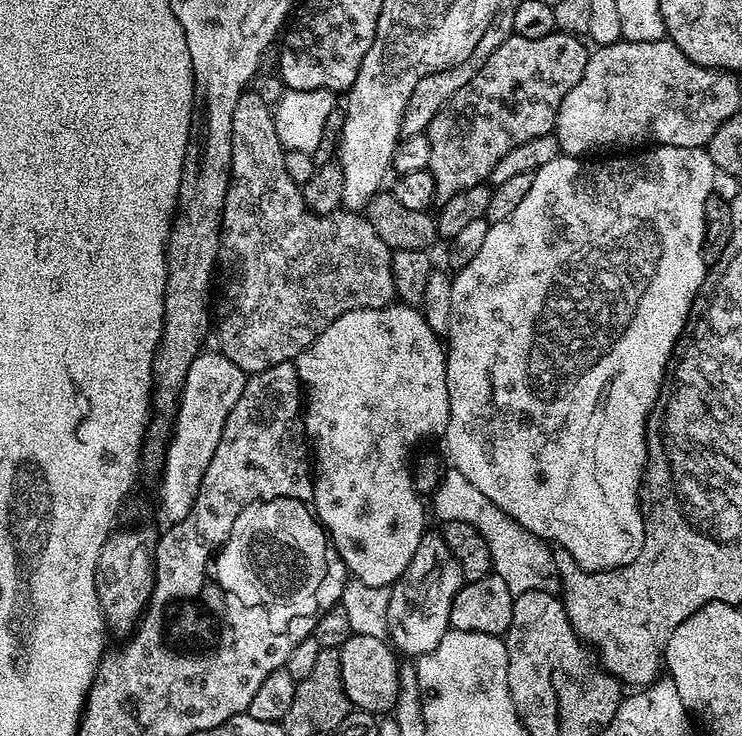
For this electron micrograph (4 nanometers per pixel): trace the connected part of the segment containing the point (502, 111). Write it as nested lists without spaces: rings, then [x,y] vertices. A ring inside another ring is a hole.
[[[551,32],[546,34],[546,38],[522,38],[515,34],[510,38],[506,38],[506,42],[502,42],[502,46],[498,46],[498,50],[494,50],[494,54],[490,54],[490,58],[486,58],[486,66],[482,66],[482,70],[478,70],[478,74],[474,78],[470,78],[470,82],[466,82],[466,86],[462,86],[462,90],[458,90],[458,94],[454,94],[454,98],[450,98],[450,102],[446,102],[446,106],[442,106],[442,110],[438,110],[438,114],[434,114],[434,118],[430,122],[426,133],[430,142],[430,162],[427,169],[434,178],[437,201],[449,200],[454,198],[454,194],[462,194],[462,190],[466,190],[470,186],[485,183],[490,170],[494,170],[494,166],[498,166],[498,162],[506,154],[510,154],[510,150],[514,150],[514,146],[522,146],[522,142],[530,142],[530,138],[549,135],[556,127],[556,119],[558,118],[558,110],[562,106],[562,98],[566,98],[569,90],[574,86],[578,86],[578,78],[582,78],[582,70],[586,70],[589,55],[589,45],[581,37],[571,36],[565,32]]]

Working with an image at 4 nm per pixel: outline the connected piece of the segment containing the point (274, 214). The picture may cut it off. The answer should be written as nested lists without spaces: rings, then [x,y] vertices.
[[[245,90],[238,98],[238,106],[234,106],[234,118],[232,119],[232,173],[226,190],[226,202],[224,213],[220,223],[220,254],[218,257],[218,296],[220,301],[214,304],[214,336],[220,339],[219,351],[224,353],[234,366],[238,366],[251,374],[261,372],[270,366],[278,366],[295,361],[300,353],[312,346],[312,343],[320,337],[322,330],[330,326],[342,314],[359,308],[384,308],[397,299],[394,286],[394,274],[392,273],[392,253],[386,243],[382,242],[374,228],[363,215],[347,210],[337,210],[325,216],[315,216],[306,206],[301,185],[296,184],[294,177],[288,173],[288,164],[284,161],[286,149],[281,144],[276,133],[276,117],[270,104],[267,104],[258,93],[253,90]]]

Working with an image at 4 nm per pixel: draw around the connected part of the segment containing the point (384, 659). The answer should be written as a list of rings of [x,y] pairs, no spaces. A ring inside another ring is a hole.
[[[353,632],[338,651],[342,662],[342,686],[353,709],[373,714],[391,713],[400,689],[400,660],[391,643],[382,637]]]

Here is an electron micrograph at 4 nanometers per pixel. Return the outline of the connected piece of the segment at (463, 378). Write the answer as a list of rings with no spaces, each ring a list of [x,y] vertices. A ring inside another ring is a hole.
[[[659,146],[649,147],[647,150],[640,150],[637,156],[632,154],[616,154],[613,160],[608,158],[581,158],[578,156],[559,155],[554,158],[554,162],[546,162],[537,172],[532,173],[530,191],[522,202],[510,213],[510,218],[502,218],[502,222],[488,225],[488,233],[483,239],[482,246],[479,247],[478,254],[475,255],[468,265],[462,266],[451,277],[452,289],[450,290],[450,320],[449,330],[446,335],[446,355],[448,358],[448,369],[446,370],[446,390],[450,398],[450,414],[448,415],[448,425],[442,437],[442,443],[448,447],[448,456],[451,467],[457,468],[466,479],[478,486],[498,510],[502,510],[508,518],[515,524],[520,525],[532,536],[539,536],[545,542],[551,542],[557,549],[568,553],[577,566],[583,568],[585,572],[608,572],[610,568],[621,568],[634,558],[642,550],[644,541],[644,514],[640,502],[640,481],[644,479],[644,465],[648,463],[648,415],[656,405],[656,399],[660,393],[660,387],[664,385],[664,378],[668,370],[668,362],[672,359],[672,351],[676,348],[676,342],[684,332],[684,323],[688,320],[688,315],[692,309],[694,298],[702,286],[706,275],[706,265],[702,246],[704,245],[704,211],[706,210],[706,198],[714,195],[712,188],[718,179],[718,173],[714,162],[710,158],[707,147],[687,148],[686,146]]]

